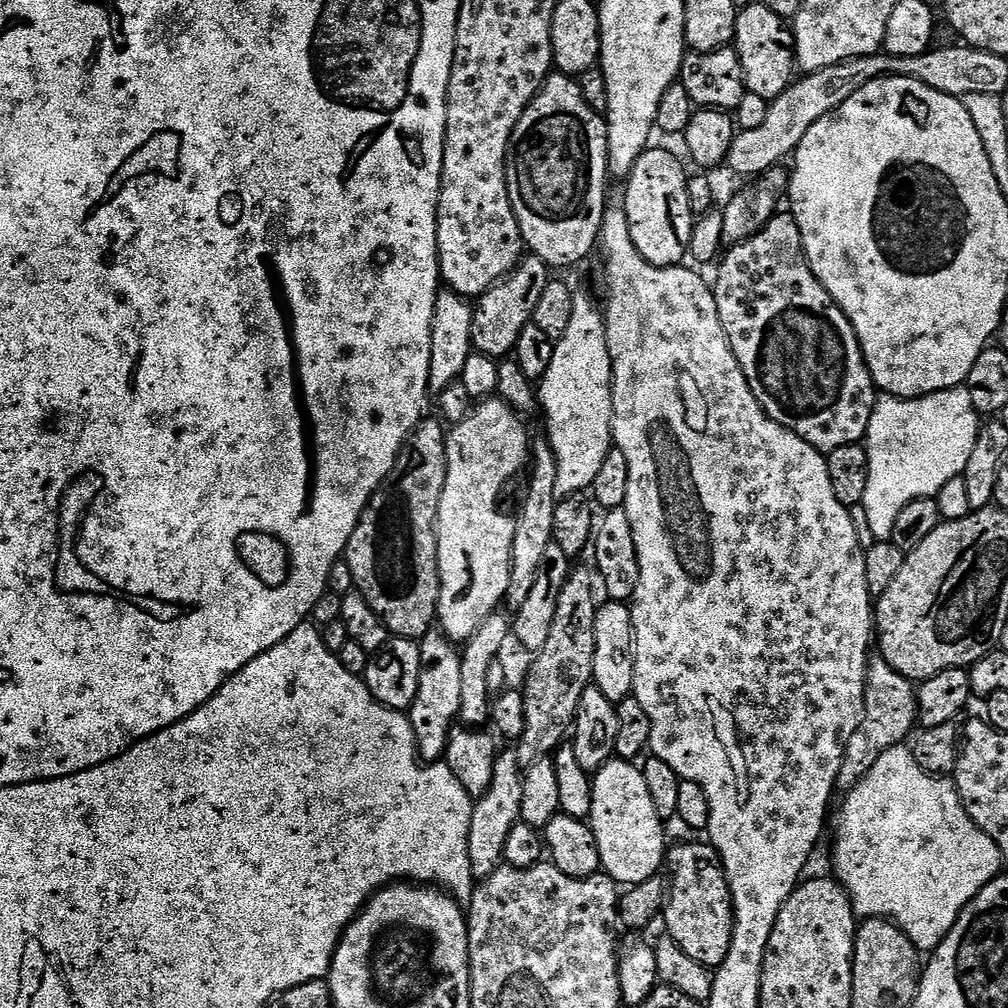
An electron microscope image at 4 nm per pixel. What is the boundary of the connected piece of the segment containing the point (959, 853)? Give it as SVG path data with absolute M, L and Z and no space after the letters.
M911 747L891 748L886 754L882 754L882 758L878 758L878 762L870 768L859 783L851 787L849 792L852 793L844 800L844 809L840 812L840 825L836 828L836 845L832 848L832 868L836 871L833 872L835 879L839 880L848 897L852 899L852 908L857 917L864 920L873 920L874 918L890 920L908 935L910 942L914 942L914 946L921 953L931 954L935 952L937 946L952 932L952 928L958 922L958 918L966 905L990 881L1001 875L1003 868L1000 867L1006 864L1005 856L1000 852L1000 847L994 842L994 838L986 835L970 818L970 814L966 814L964 803L960 801L960 795L955 783L951 779L942 776L931 776L929 772L922 770L922 766L918 766L918 762L914 758Z

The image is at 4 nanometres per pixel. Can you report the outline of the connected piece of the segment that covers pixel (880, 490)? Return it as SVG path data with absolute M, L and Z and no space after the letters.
M964 386L915 398L884 394L877 399L866 437L870 478L866 482L866 498L863 503L875 541L891 541L894 522L898 514L910 506L910 502L935 497L942 486L950 482L950 478L963 473L966 462L970 462L970 450L974 450L974 442L982 427L982 419L976 413L976 404L972 399L973 393Z

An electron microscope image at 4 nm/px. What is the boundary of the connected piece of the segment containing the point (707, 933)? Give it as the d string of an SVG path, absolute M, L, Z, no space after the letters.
M711 843L680 844L669 851L667 863L676 867L670 880L670 891L666 896L666 907L662 921L667 935L671 936L694 962L702 962L709 970L719 968L720 963L730 954L730 944L736 925L732 910L732 892L724 876L723 867L718 866L718 857Z

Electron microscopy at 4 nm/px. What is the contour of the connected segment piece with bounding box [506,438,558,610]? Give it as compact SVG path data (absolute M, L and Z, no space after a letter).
M546 438L533 439L530 444L530 472L532 481L528 484L528 497L524 500L524 509L516 520L516 534L512 547L512 565L510 566L510 586L506 597L507 603L513 604L513 609L519 610L530 598L530 590L534 590L534 581L538 578L538 566L542 566L542 558L546 550L554 543L554 522L556 521L556 506L558 493L558 462L552 449L552 443Z

